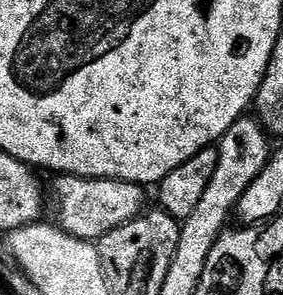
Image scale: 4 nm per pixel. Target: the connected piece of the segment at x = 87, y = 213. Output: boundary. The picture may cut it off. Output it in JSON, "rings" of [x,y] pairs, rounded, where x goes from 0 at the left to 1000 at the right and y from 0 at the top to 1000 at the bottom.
{"rings":[[[208,593],[194,610],[201,756],[240,793],[286,814],[343,820],[367,793],[438,766],[498,732],[516,692],[519,641],[449,610],[322,610],[311,597]]]}

